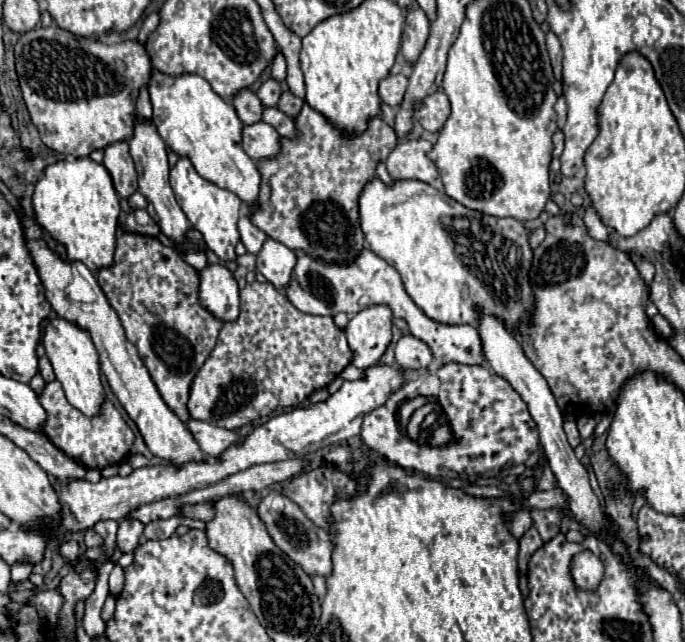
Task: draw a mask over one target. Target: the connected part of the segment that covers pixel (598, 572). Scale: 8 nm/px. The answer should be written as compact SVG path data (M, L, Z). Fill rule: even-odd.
M582 550L572 558L570 564L572 580L582 590L596 590L602 580L602 562L590 550Z

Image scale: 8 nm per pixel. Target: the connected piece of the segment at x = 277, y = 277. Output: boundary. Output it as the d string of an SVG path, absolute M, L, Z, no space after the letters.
M268 238L256 254L256 270L260 270L266 276L266 280L272 282L278 290L282 290L290 282L294 266L296 254L288 246L272 238Z

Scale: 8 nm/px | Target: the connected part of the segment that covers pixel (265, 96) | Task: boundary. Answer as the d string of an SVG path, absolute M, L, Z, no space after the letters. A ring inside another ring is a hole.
M268 78L266 82L262 82L262 86L258 88L258 98L262 100L264 106L276 106L280 100L280 92L282 92L282 84L278 80Z

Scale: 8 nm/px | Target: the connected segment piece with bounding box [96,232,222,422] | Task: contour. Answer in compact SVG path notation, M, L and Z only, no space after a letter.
M122 232L116 236L114 264L108 268L100 268L96 272L96 280L118 312L126 330L126 338L138 348L138 354L142 354L160 396L182 422L188 422L190 414L186 402L190 382L196 376L196 370L200 370L200 366L204 364L204 358L208 358L208 354L212 352L212 346L216 346L216 338L222 326L222 322L214 314L210 314L198 300L198 272L190 264L186 264L174 248L164 246L158 238Z

